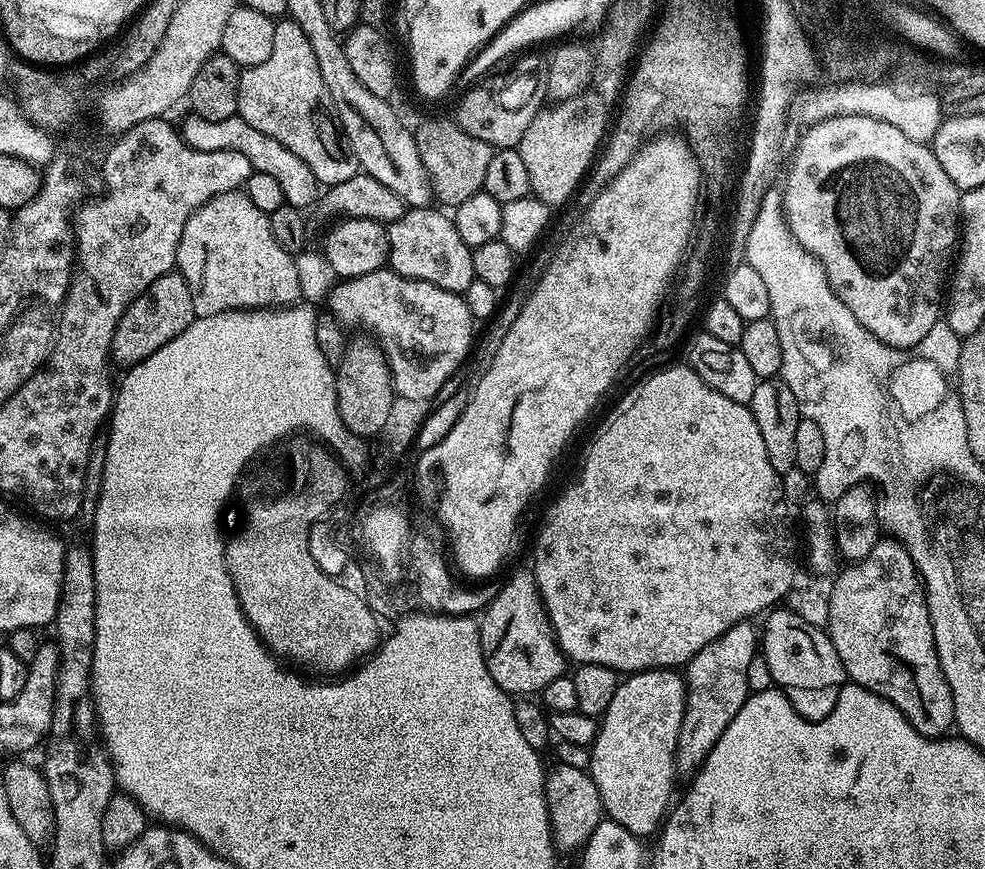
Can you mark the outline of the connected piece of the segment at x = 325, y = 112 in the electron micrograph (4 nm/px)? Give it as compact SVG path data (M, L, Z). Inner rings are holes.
M291 18L281 19L277 23L274 46L270 49L266 62L241 71L238 82L238 115L250 126L254 126L254 130L262 130L262 134L270 134L274 142L282 142L290 154L298 154L298 158L310 166L314 178L321 185L331 186L344 182L358 173L356 158L346 147L340 126L336 123L332 111L332 95L326 90L326 82L322 82L322 74L318 74L314 50L310 47L306 34L302 34L302 26L295 24Z

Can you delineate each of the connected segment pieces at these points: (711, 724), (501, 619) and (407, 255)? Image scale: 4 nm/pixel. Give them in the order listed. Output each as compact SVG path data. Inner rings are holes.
M743 620L730 626L726 634L718 634L718 638L710 642L710 646L703 648L693 660L688 661L688 693L684 699L684 717L676 747L677 773L695 773L710 750L714 750L718 738L722 738L722 730L726 730L726 726L734 722L734 714L738 714L738 710L742 710L742 706L748 701L750 693L746 670L750 670L750 662L758 655L758 628L754 625L755 623Z
M531 571L516 572L498 591L479 617L480 645L490 678L503 692L543 693L554 678L565 675L566 657L556 644L548 615Z
M435 207L408 208L399 218L387 225L388 229L388 262L387 267L393 272L402 274L406 278L414 278L422 282L430 282L434 286L442 286L442 290L463 293L470 282L477 279L474 262L472 261L473 249L462 242L456 229L455 219L444 212L435 212Z

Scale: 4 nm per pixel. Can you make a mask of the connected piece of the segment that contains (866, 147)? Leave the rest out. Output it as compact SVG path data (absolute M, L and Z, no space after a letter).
M832 114L821 120L824 121L814 125L804 137L801 135L795 145L794 155L790 160L792 169L784 180L784 223L792 231L792 238L808 251L808 255L816 259L816 263L824 267L824 275L830 282L833 293L839 298L840 303L845 304L848 311L854 314L857 325L863 328L867 335L878 338L880 343L887 344L892 350L915 349L927 341L930 330L937 327L942 320L946 281L949 279L950 265L958 248L958 229L962 224L961 189L957 188L954 182L950 182L950 174L942 170L942 165L939 164L938 158L934 158L928 144L914 142L912 136L902 134L902 130L898 130L898 126L890 126L888 120L879 120L863 114Z

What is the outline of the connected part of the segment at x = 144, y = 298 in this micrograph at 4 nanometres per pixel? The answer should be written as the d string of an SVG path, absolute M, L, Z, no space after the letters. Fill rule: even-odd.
M173 270L158 278L148 287L147 292L140 293L134 302L130 302L130 306L122 314L114 330L111 363L131 366L150 358L154 350L162 350L166 342L178 338L178 334L182 334L182 330L186 330L186 326L190 326L196 319L195 301L188 280L179 271Z

